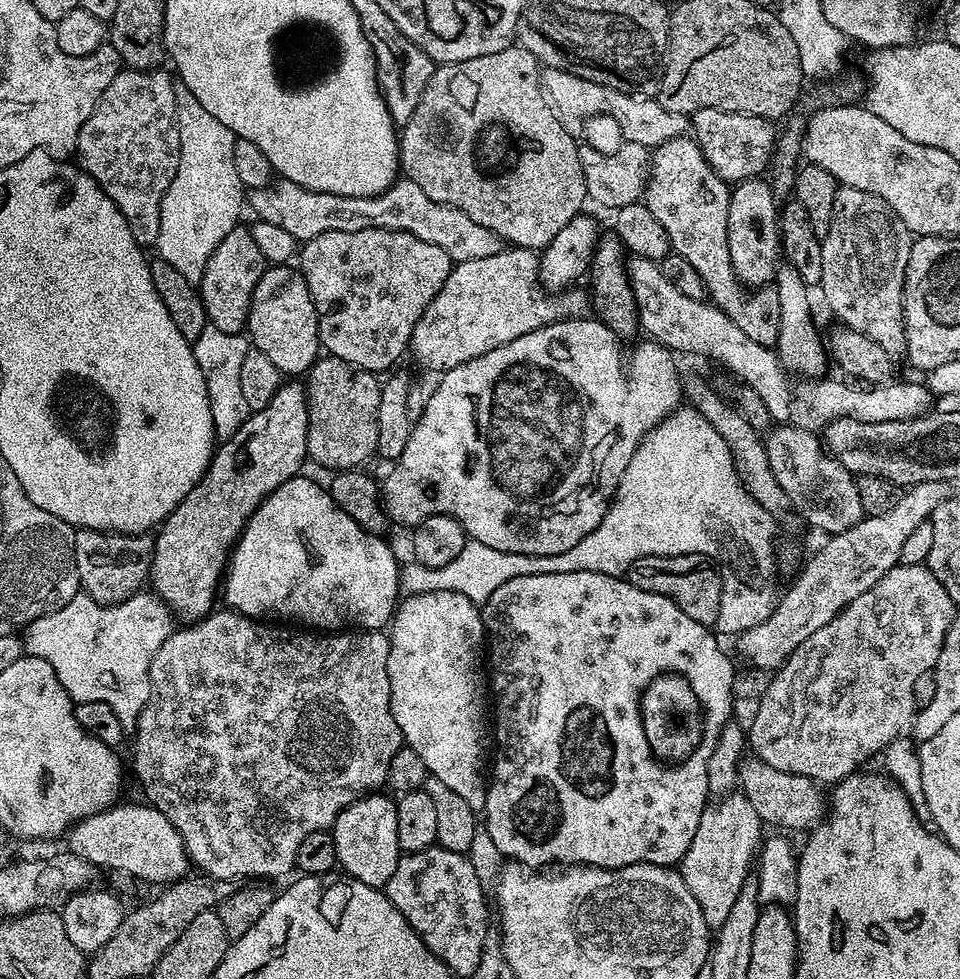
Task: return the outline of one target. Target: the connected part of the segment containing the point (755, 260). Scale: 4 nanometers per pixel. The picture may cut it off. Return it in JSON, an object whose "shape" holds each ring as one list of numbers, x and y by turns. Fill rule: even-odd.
{"shape":[[767,179,741,180,729,191,726,238,730,246,730,266,734,266,734,274,745,288,763,288,775,281,776,272,782,267,780,208]]}

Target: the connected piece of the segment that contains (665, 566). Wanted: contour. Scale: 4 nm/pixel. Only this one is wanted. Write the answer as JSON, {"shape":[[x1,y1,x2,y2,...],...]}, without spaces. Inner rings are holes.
{"shape":[[640,556,628,568,626,579,634,586,638,586,638,590,670,598,670,602,674,602,674,606,678,606,678,610,683,610,689,618,694,618,694,622,715,625,722,598,722,586,717,565,707,556]]}

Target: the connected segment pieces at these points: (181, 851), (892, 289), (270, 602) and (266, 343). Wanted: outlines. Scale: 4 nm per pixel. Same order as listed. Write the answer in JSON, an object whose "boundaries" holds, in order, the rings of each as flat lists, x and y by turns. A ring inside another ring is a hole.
{"boundaries":[[[146,802,139,803,116,804,80,820,67,833,67,849,99,869,118,870,160,886,184,879,192,863,181,835,161,811]],[[837,187,830,230,820,241,822,278,818,288,824,291,829,310,840,319,837,321,843,327,858,330,866,334,866,338,874,338,874,342,878,342,878,346,882,346,882,350,893,358,903,357,908,351,904,329,904,279,913,239,906,222,902,222,902,218,898,218,898,214,894,214,882,198,866,194,866,190]],[[301,474,282,482,282,486,254,510,228,557,222,581,222,600,228,603,225,605,231,611,241,612,243,616,277,616,280,619,277,621,291,622,308,630,387,629,402,596,401,561,396,561,383,535,362,530,346,510,336,505,323,483,315,484,306,476]],[[265,267,250,302,246,336,251,347,266,354,266,358,270,358,270,362,274,362,285,377,299,377,296,376,299,372,300,375,307,373,316,363,322,352,318,314,314,310,304,275,295,267]]]}

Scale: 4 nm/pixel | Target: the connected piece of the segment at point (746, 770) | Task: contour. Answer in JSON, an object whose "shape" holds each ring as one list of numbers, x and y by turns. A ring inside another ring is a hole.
{"shape":[[748,756,737,765,737,781,739,789,765,825,772,824,788,832,804,832,815,827,825,815,826,800,822,798,821,787,804,775,776,770,774,766,767,766,766,762]]}

